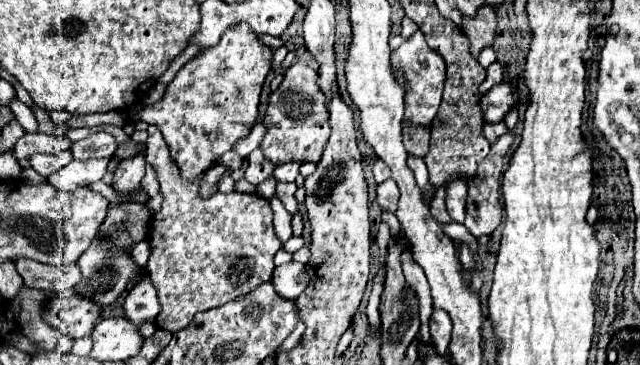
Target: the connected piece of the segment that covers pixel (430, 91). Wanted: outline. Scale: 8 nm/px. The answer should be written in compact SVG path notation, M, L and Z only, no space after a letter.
M417 30L409 40L405 40L397 50L391 52L391 64L403 68L409 82L409 90L405 94L405 118L409 118L413 124L431 124L443 94L443 82L445 82L443 58L433 50L429 50L421 30Z

